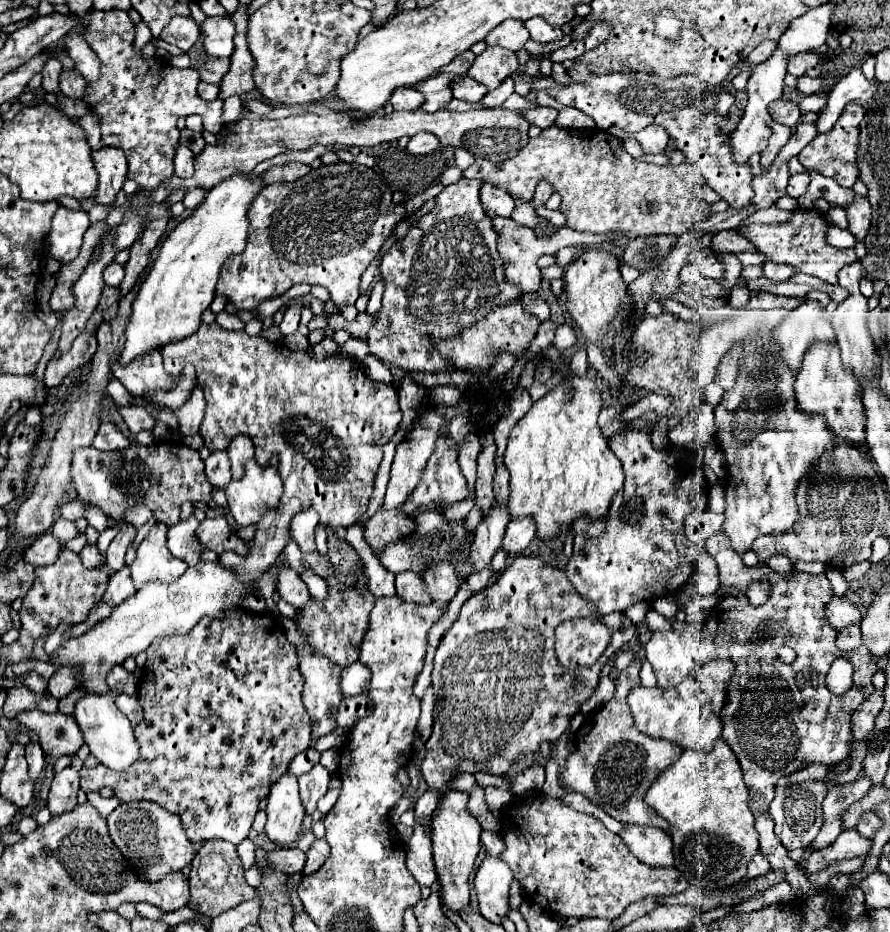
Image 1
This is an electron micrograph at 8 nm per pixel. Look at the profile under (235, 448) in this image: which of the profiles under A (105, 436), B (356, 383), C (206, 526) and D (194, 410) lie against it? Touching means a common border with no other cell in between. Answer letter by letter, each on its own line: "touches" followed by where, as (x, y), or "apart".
A: apart
B: touches (248, 439)
C: apart
D: apart

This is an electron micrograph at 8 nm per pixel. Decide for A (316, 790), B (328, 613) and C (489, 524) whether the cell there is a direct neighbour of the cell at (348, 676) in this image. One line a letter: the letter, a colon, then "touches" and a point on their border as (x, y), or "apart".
A: apart
B: touches (350, 664)
C: apart

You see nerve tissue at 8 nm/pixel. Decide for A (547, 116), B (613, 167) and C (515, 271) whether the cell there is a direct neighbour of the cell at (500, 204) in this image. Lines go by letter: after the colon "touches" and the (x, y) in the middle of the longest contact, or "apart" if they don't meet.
A: apart
B: touches (499, 186)
C: touches (503, 216)

